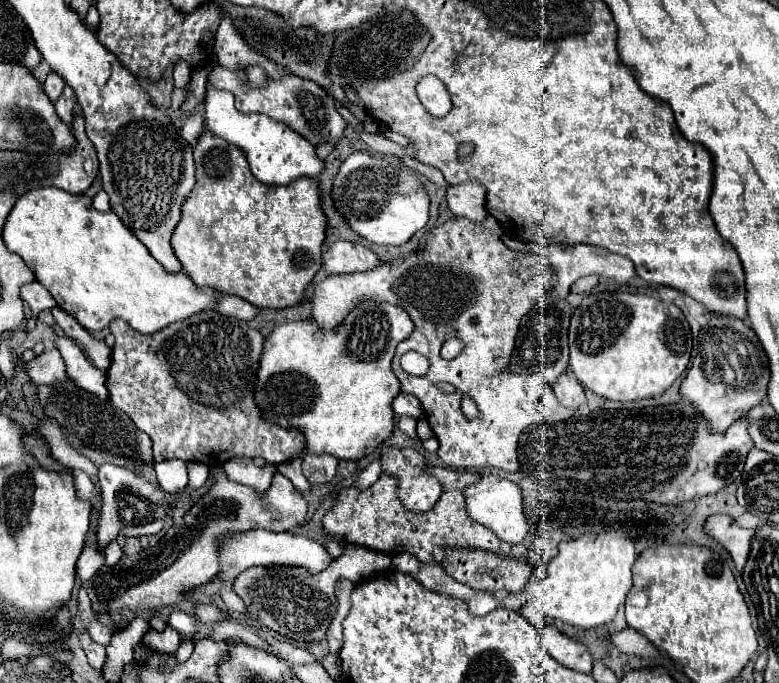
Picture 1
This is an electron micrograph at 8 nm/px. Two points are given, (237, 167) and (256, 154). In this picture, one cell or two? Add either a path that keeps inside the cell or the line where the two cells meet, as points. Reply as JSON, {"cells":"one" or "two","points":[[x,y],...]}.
{"cells":"two","points":[[227,141],[231,143],[231,146],[239,147],[239,150],[246,154],[251,174],[254,174],[254,177],[259,182],[264,183]]}

